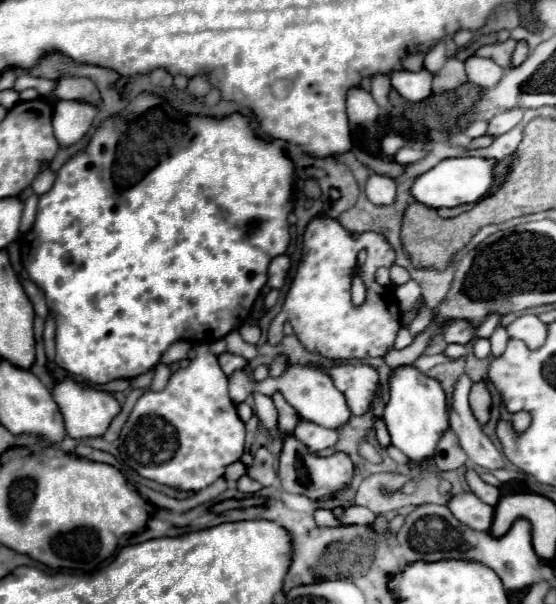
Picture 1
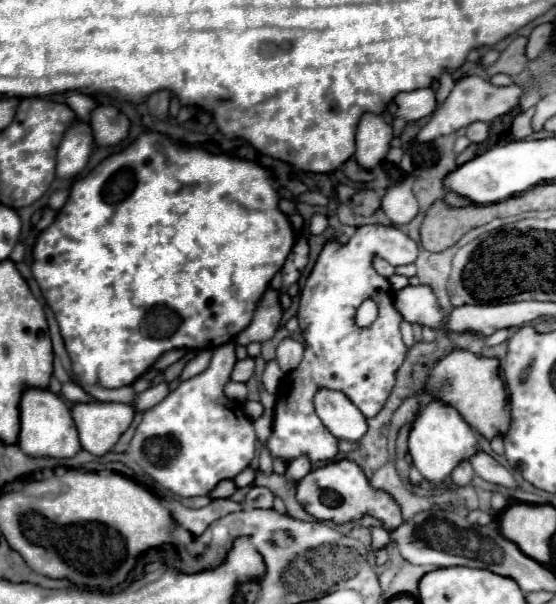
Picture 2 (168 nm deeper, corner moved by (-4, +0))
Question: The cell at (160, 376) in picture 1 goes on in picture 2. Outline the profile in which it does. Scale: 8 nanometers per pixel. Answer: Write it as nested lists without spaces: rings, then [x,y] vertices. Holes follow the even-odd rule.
[[[166,381],[148,387],[144,393],[138,395],[138,399],[136,399],[136,409],[138,409],[138,411],[148,411],[148,409],[152,409],[156,403],[160,403],[160,401],[168,395],[168,391],[170,391],[170,389],[168,389],[168,383],[166,383]]]

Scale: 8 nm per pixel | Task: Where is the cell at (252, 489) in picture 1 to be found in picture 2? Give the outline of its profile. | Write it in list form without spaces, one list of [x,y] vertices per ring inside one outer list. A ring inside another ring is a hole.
[[[254,485],[254,487],[250,487],[244,503],[254,509],[268,509],[268,507],[272,507],[272,499],[274,499],[274,495],[270,489]]]

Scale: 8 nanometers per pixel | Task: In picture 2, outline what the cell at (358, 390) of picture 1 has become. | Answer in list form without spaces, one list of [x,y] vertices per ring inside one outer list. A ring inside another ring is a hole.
[[[364,225],[356,229],[348,243],[340,243],[338,239],[324,243],[300,293],[298,321],[308,345],[304,361],[300,361],[280,385],[274,427],[268,439],[272,457],[292,461],[298,455],[308,455],[312,463],[336,457],[336,437],[322,425],[318,415],[314,415],[312,397],[320,387],[342,391],[366,417],[374,417],[384,407],[396,381],[396,369],[406,357],[406,347],[400,337],[402,317],[392,305],[392,285],[374,271],[374,255],[392,265],[406,265],[416,261],[418,247],[394,225]],[[364,299],[378,303],[378,317],[370,327],[360,329],[354,323],[354,315]]]

